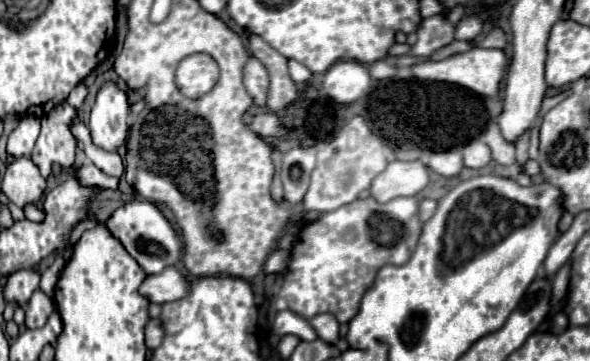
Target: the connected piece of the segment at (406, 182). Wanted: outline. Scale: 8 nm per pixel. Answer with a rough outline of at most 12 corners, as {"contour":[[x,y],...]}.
{"contour":[[393,161],[371,183],[387,203],[429,185],[423,161]]}

